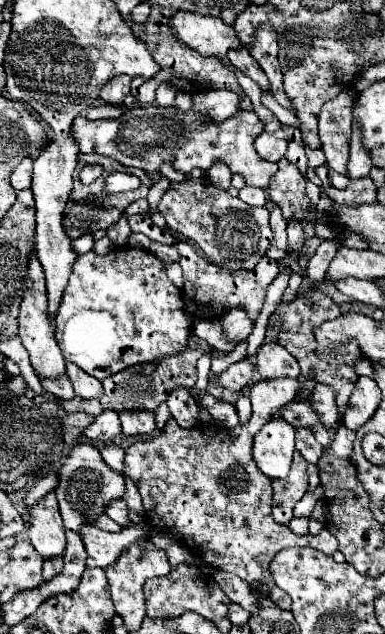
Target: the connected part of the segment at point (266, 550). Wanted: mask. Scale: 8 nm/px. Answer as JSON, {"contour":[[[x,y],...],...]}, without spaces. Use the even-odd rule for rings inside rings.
{"contour":[[[296,380],[256,382],[250,386],[252,416],[246,424],[238,424],[230,430],[216,424],[180,428],[178,422],[170,418],[162,432],[148,440],[134,442],[124,458],[124,474],[128,474],[140,490],[148,528],[158,528],[160,532],[174,528],[178,540],[202,562],[210,564],[214,570],[232,572],[250,586],[268,586],[270,600],[284,610],[290,610],[292,600],[284,590],[272,584],[268,572],[272,556],[290,546],[312,546],[328,556],[338,550],[338,540],[328,528],[322,528],[316,536],[298,536],[286,524],[272,520],[272,486],[252,460],[252,440],[256,432],[280,406],[292,400],[296,388]]]}

